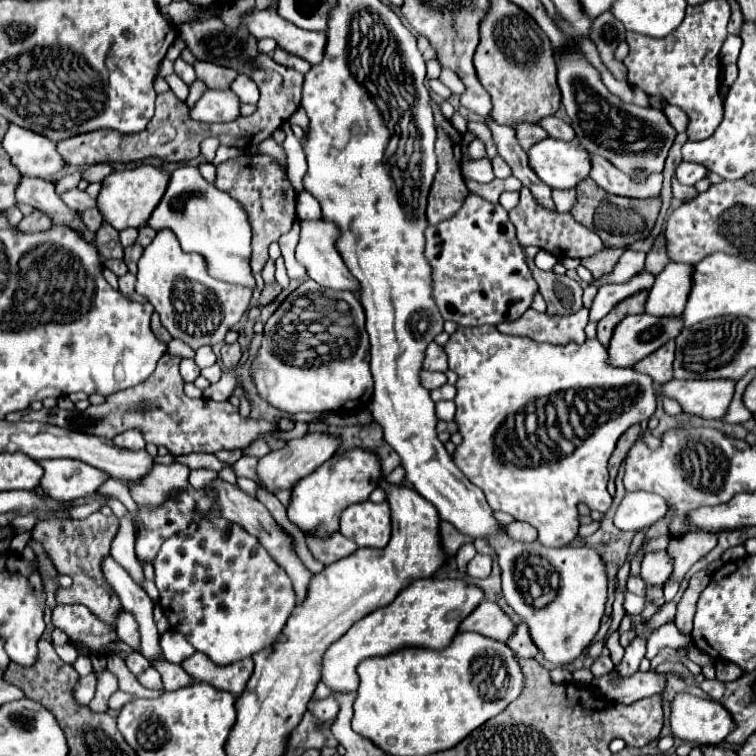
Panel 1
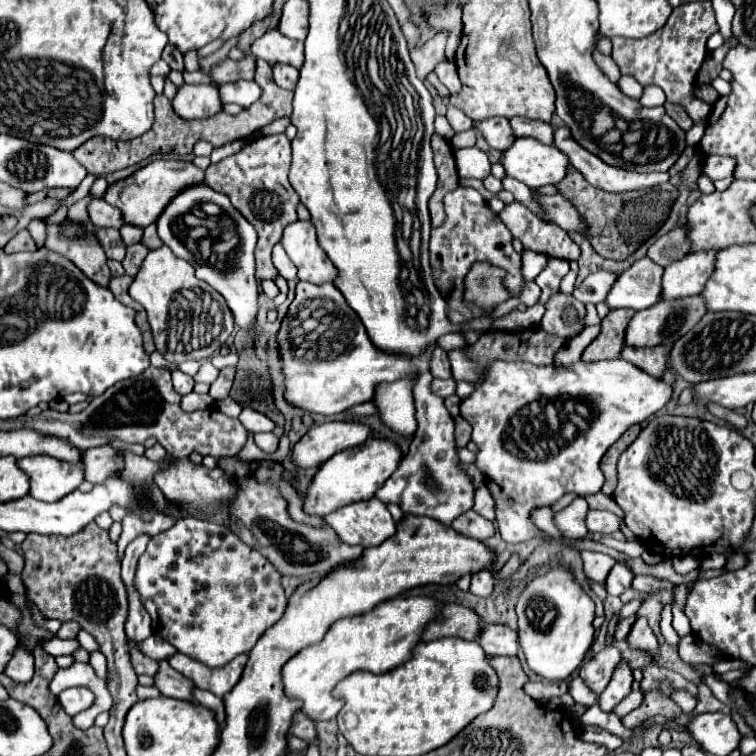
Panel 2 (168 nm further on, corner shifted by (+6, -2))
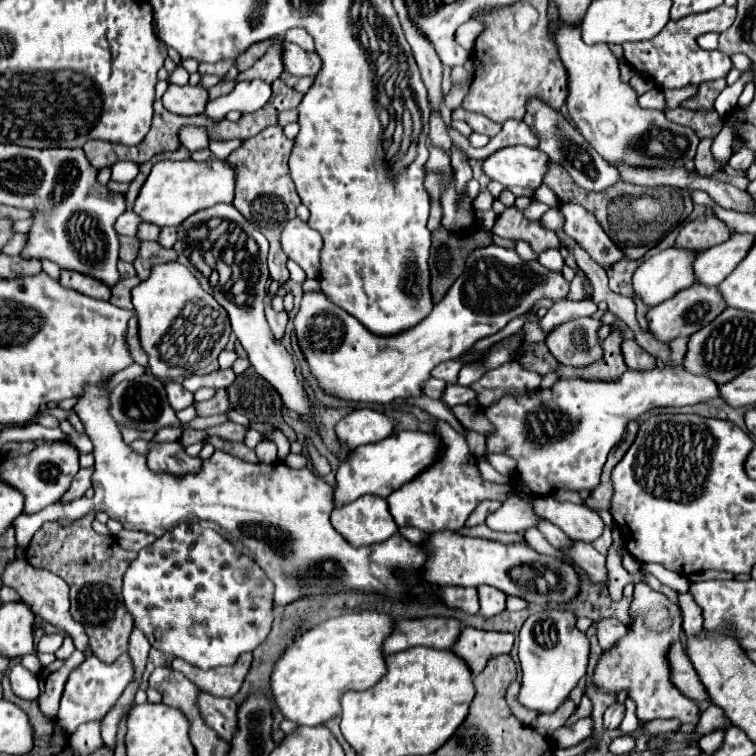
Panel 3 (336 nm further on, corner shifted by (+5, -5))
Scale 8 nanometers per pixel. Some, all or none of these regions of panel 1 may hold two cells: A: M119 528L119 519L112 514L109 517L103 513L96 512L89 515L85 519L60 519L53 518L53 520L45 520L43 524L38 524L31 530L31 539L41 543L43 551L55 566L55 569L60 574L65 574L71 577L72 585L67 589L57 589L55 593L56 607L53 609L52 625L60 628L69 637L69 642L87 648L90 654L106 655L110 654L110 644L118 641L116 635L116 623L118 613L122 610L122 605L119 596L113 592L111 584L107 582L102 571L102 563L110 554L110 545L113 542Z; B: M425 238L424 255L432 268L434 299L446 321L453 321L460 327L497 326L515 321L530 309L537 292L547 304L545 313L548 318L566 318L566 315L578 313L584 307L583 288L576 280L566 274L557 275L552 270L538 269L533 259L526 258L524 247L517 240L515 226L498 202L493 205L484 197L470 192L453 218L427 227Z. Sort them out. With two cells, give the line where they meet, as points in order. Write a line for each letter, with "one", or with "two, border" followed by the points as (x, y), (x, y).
A: two, border (57, 605), (83, 604), (114, 629)
B: two, border (526, 258), (526, 264), (530, 269), (538, 291)

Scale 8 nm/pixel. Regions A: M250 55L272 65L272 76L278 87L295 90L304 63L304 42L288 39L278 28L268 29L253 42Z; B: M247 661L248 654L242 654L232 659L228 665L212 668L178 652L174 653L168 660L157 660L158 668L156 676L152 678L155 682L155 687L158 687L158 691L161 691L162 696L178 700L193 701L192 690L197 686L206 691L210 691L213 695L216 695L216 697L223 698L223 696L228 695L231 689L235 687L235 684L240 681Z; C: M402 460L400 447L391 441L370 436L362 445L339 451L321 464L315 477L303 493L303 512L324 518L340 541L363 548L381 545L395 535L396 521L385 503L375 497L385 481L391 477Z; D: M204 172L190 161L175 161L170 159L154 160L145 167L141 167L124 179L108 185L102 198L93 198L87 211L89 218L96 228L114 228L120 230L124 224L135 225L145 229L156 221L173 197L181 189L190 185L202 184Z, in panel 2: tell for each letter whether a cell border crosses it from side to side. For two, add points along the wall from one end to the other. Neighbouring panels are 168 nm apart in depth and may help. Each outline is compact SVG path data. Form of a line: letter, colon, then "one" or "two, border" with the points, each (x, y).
A: two, border (272, 66), (275, 63), (285, 63), (295, 66), (299, 70)
B: two, border (168, 660), (178, 672), (192, 680), (195, 685)
C: two, border (374, 496), (345, 504), (323, 517)
D: two, border (101, 198), (120, 211), (124, 223)

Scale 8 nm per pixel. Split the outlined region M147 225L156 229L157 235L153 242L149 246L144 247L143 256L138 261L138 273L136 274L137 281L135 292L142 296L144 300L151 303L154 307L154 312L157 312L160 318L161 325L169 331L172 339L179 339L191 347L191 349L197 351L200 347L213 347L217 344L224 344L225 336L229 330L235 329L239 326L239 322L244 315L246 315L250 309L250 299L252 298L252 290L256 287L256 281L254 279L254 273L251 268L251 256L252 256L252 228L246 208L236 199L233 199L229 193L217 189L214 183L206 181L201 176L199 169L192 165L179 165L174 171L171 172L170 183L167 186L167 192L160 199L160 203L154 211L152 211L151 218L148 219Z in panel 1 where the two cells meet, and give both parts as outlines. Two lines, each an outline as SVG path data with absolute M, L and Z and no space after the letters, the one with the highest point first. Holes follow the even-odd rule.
M179 165L171 172L167 192L152 211L147 225L158 232L171 231L183 252L201 255L211 277L231 286L255 289L256 281L251 268L252 228L247 210L229 193L206 181L197 167Z
M168 230L157 232L153 242L144 247L136 277L135 292L151 303L171 338L183 341L195 351L206 345L224 344L227 332L239 326L250 309L252 290L211 277L203 257L183 252L176 236Z

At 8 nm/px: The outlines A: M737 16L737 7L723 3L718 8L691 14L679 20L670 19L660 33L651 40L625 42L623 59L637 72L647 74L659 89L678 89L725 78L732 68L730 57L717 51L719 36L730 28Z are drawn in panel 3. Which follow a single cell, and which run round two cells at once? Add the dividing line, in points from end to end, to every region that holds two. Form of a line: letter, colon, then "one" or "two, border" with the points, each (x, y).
A: two, border (719, 33), (712, 31), (703, 32), (696, 39), (696, 42), (704, 49), (716, 51)

